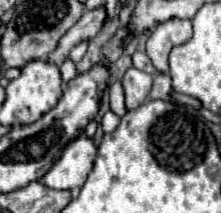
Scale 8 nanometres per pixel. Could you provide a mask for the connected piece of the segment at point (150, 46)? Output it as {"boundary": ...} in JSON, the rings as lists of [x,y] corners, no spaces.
{"boundary":[[[170,18],[156,24],[146,42],[146,54],[158,72],[168,72],[168,54],[174,46],[188,42],[192,34],[192,22],[182,18]]]}

